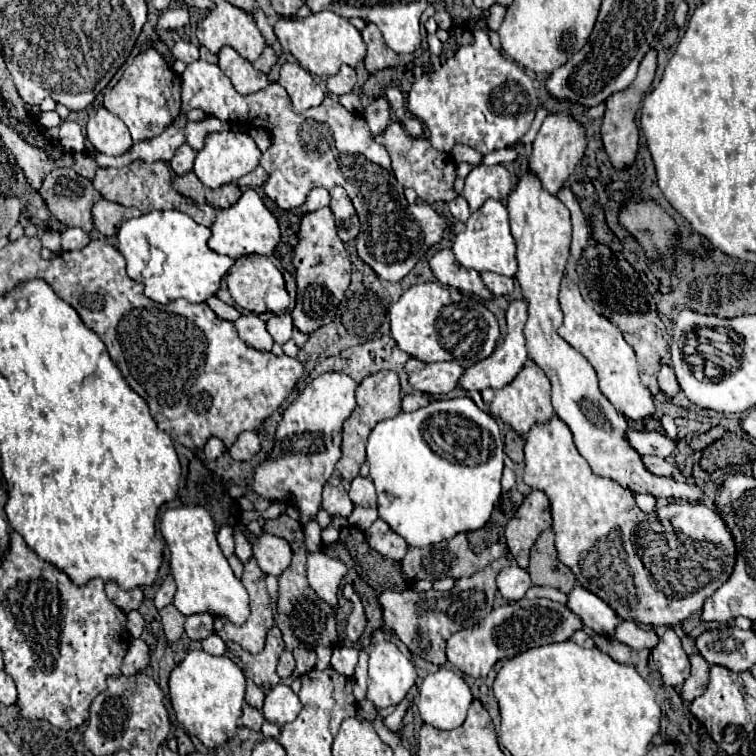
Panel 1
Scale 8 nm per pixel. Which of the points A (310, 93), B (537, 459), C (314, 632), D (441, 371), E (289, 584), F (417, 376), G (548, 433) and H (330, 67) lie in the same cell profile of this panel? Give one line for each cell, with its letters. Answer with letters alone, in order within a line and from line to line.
A
B G
C E
D F
H

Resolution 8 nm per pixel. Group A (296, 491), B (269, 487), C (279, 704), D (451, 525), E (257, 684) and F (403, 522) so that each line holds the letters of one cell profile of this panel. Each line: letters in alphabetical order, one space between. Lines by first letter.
A B
C
D F
E

